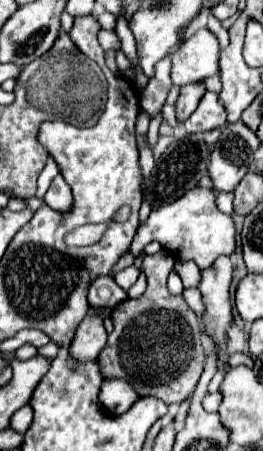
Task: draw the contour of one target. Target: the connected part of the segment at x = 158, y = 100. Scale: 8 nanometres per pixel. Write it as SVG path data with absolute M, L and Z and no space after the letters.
M167 54L155 64L155 76L147 82L141 96L141 108L149 114L149 118L161 112L171 86L171 54Z

